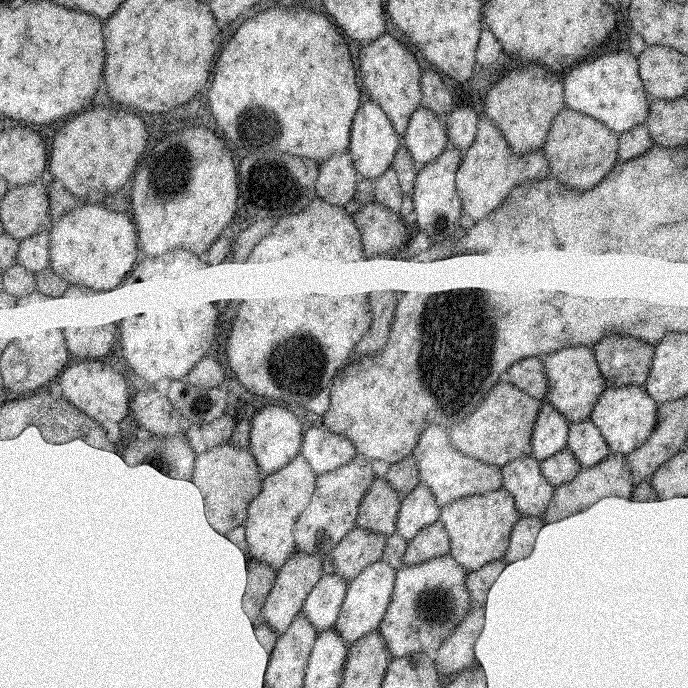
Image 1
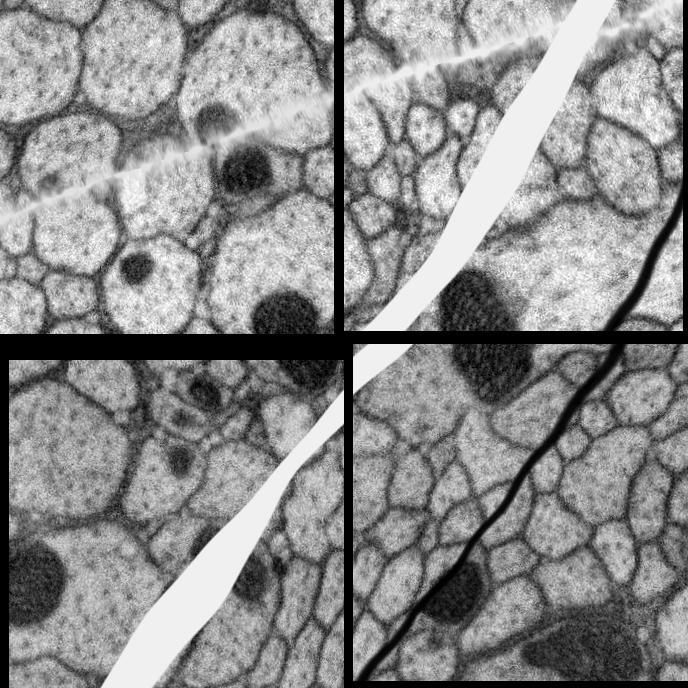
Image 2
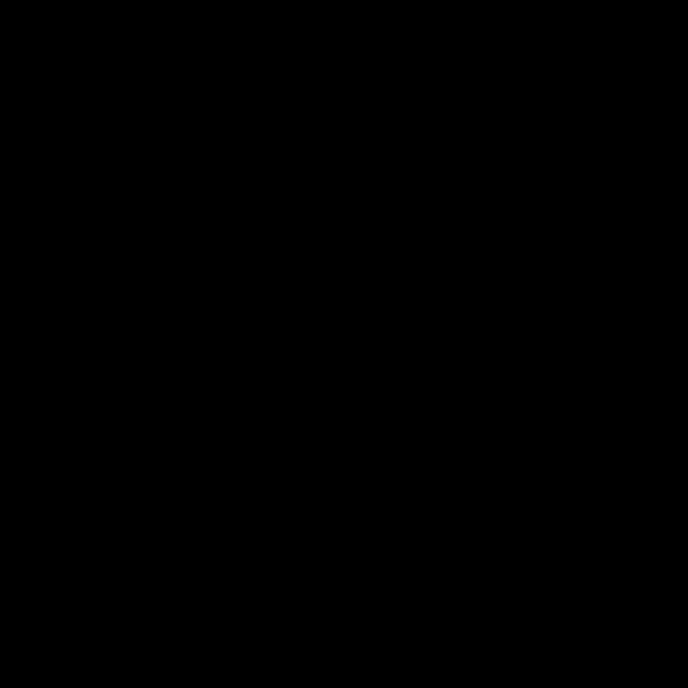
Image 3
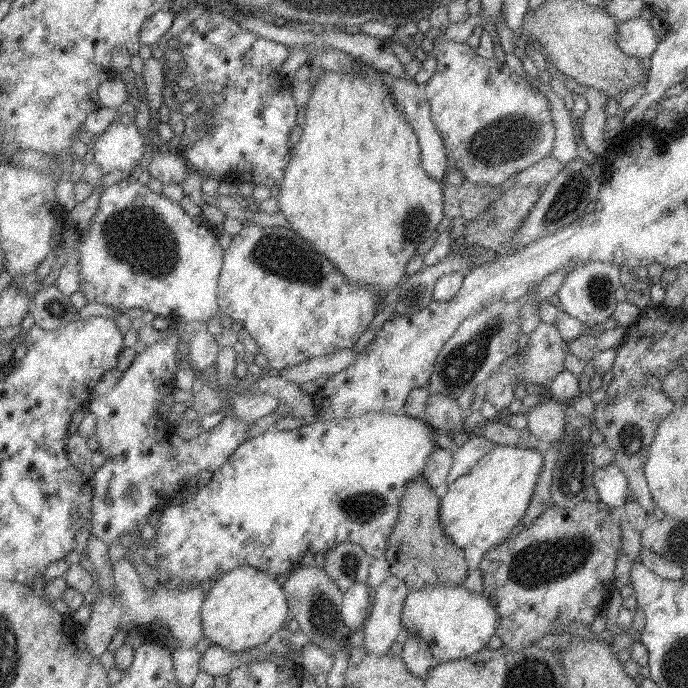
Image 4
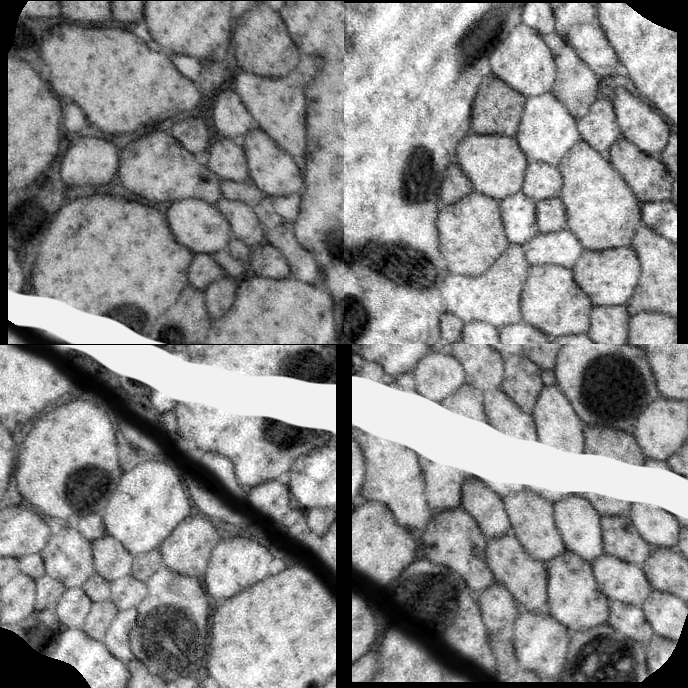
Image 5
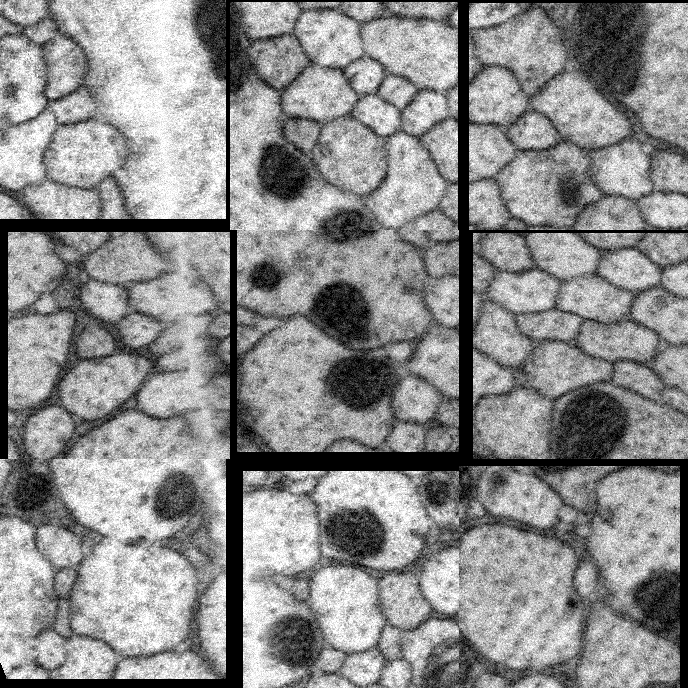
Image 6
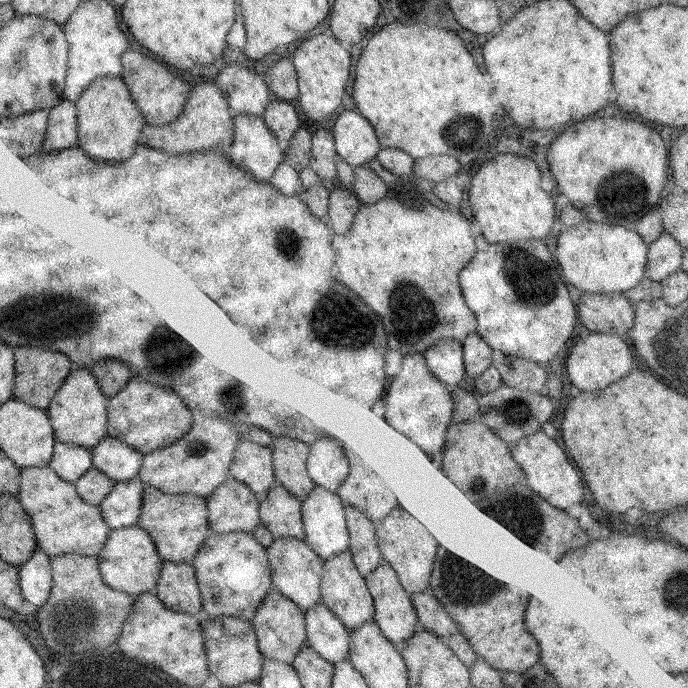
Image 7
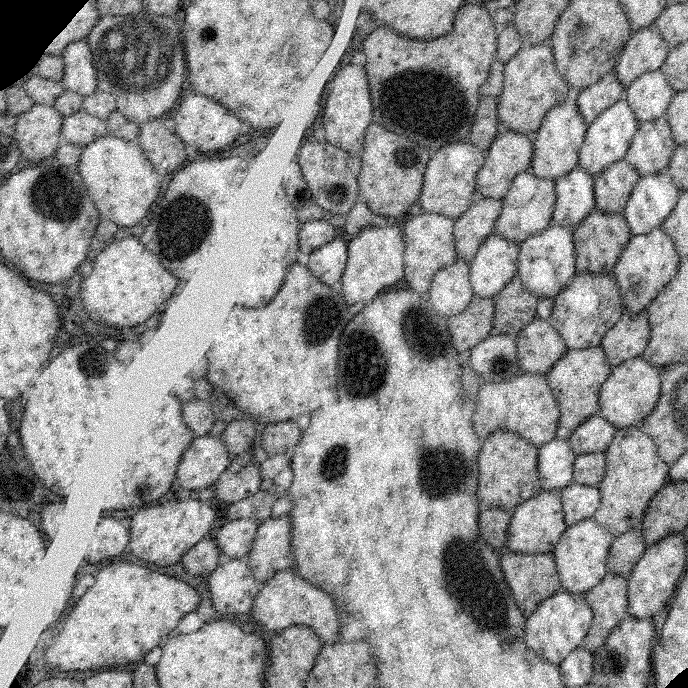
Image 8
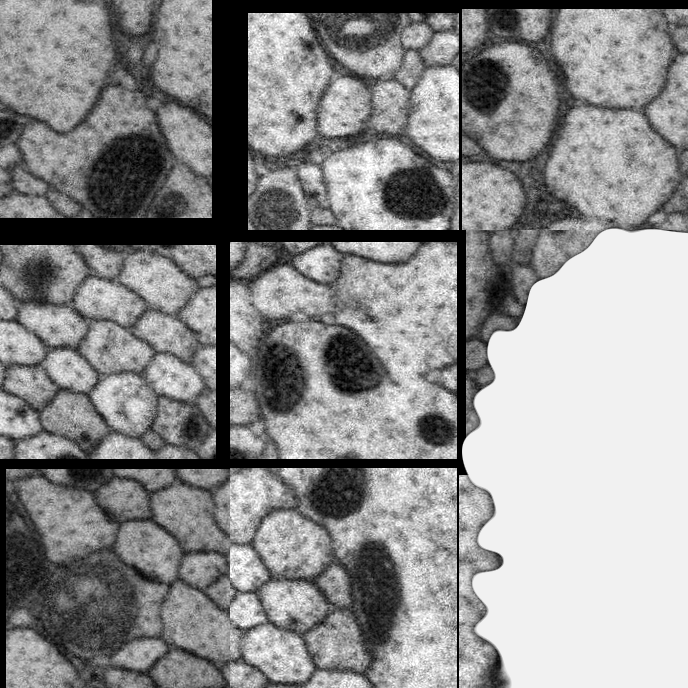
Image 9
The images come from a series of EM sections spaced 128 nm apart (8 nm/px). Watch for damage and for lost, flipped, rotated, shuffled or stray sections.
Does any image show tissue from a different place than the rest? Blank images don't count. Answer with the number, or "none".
4

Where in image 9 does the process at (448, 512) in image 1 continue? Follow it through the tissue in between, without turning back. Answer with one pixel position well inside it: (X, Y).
(187, 513)

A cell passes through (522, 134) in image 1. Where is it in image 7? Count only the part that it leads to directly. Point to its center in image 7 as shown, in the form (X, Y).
(162, 97)

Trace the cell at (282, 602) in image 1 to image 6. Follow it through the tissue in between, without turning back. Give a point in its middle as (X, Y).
(548, 322)

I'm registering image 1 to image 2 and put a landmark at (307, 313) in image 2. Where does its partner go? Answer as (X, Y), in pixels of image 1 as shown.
(318, 350)

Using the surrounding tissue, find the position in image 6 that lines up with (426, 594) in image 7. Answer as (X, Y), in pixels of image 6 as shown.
(605, 376)

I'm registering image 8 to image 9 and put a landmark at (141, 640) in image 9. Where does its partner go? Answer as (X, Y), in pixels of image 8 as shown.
(687, 465)

